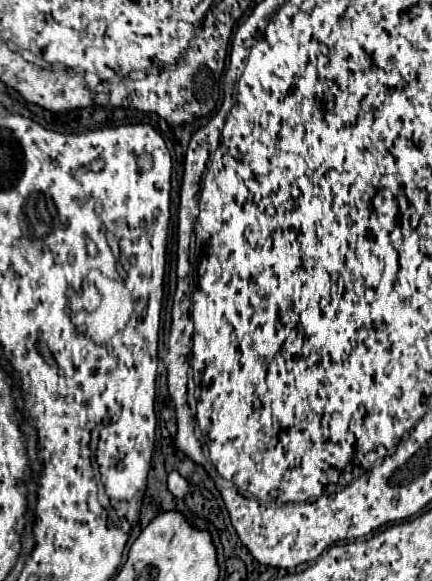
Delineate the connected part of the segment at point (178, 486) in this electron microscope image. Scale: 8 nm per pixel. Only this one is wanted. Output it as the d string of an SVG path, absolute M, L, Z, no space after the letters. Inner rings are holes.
M177 471L169 474L167 484L169 490L176 498L184 499L186 494L188 494L189 483Z

